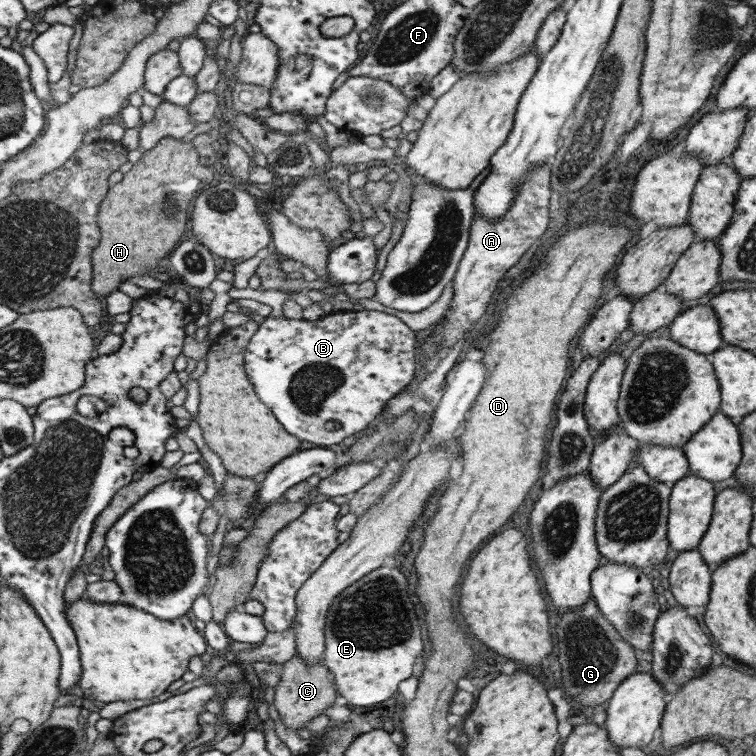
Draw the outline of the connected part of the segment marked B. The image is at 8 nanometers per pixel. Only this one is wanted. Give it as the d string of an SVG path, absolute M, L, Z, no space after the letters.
M365 310L361 312L355 311L338 311L331 312L325 317L309 322L305 320L287 319L281 316L280 313L273 312L268 317L258 324L257 330L248 340L244 352L244 370L249 383L252 385L254 393L259 397L259 400L269 408L277 422L288 431L291 436L298 438L300 441L311 442L315 446L329 446L338 444L347 436L359 432L366 428L368 424L374 422L381 408L386 406L388 400L395 394L403 390L415 376L414 365L414 332L395 316L377 312L377 310Z

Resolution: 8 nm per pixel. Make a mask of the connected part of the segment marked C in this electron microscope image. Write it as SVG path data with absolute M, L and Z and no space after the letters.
M294 650L290 660L282 664L279 680L274 686L273 706L277 710L278 718L283 726L297 732L306 729L307 721L323 717L323 710L327 708L336 697L336 688L322 658L314 665L306 662Z

